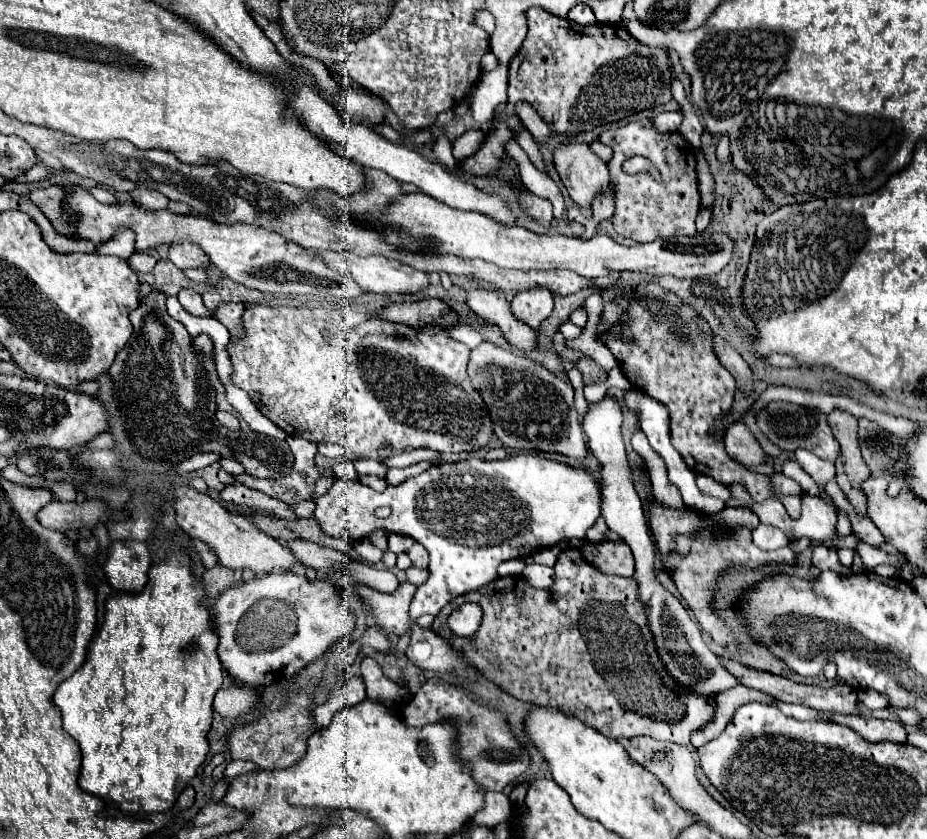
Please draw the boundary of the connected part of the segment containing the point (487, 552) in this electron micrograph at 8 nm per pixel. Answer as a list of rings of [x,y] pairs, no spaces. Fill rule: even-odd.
[[[516,455],[504,461],[482,461],[466,459],[462,463],[440,463],[432,465],[428,471],[406,479],[404,483],[392,487],[388,485],[384,493],[362,485],[360,481],[338,479],[328,493],[316,499],[316,519],[322,531],[334,533],[342,531],[354,541],[370,537],[374,529],[384,529],[388,533],[400,533],[416,539],[430,553],[428,581],[422,583],[412,599],[410,621],[416,621],[424,613],[438,617],[444,605],[452,599],[480,589],[498,577],[498,565],[510,559],[528,557],[540,547],[552,547],[558,541],[584,539],[586,531],[602,517],[602,485],[590,469],[572,467],[560,461],[544,459],[538,455]],[[378,507],[390,507],[392,513],[386,519],[376,517]]]

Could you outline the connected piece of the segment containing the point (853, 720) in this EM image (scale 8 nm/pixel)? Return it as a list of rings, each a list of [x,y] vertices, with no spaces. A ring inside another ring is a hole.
[[[826,713],[832,723],[846,725],[858,735],[862,735],[870,743],[882,743],[882,741],[892,741],[892,743],[904,743],[906,741],[906,731],[902,723],[898,721],[882,721],[882,719],[872,719],[872,717],[862,717],[862,715],[840,715],[840,713]]]

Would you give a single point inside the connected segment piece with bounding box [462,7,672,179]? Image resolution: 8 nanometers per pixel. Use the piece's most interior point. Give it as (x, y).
(577, 78)

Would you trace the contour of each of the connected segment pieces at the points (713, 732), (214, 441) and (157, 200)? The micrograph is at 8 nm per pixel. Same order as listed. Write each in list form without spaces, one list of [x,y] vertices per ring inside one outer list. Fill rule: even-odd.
[[[736,685],[734,689],[722,691],[716,695],[716,713],[714,713],[714,721],[710,721],[702,731],[696,731],[692,735],[692,745],[698,749],[702,747],[706,741],[712,741],[714,737],[718,737],[726,725],[730,723],[730,717],[734,717],[736,709],[750,703],[750,701],[758,701],[758,703],[774,703],[774,697],[770,697],[768,693],[744,687],[744,685]]]
[[[154,291],[148,299],[144,299],[132,313],[130,321],[134,325],[134,333],[124,345],[124,349],[118,351],[114,363],[108,369],[108,377],[114,385],[114,395],[118,399],[118,409],[126,421],[128,439],[136,447],[138,455],[156,463],[172,463],[178,465],[184,459],[190,459],[196,453],[218,453],[222,457],[234,459],[244,465],[246,473],[254,479],[278,479],[290,473],[292,469],[292,451],[286,445],[286,441],[258,435],[252,431],[230,431],[226,429],[216,417],[216,391],[208,385],[200,357],[198,357],[198,369],[196,369],[196,351],[192,349],[192,337],[188,331],[170,315],[166,313],[166,297],[160,291]]]
[[[134,189],[132,191],[132,199],[138,205],[142,205],[144,209],[150,209],[150,211],[166,209],[166,205],[168,205],[168,197],[162,197],[162,193],[150,191],[150,189]]]

